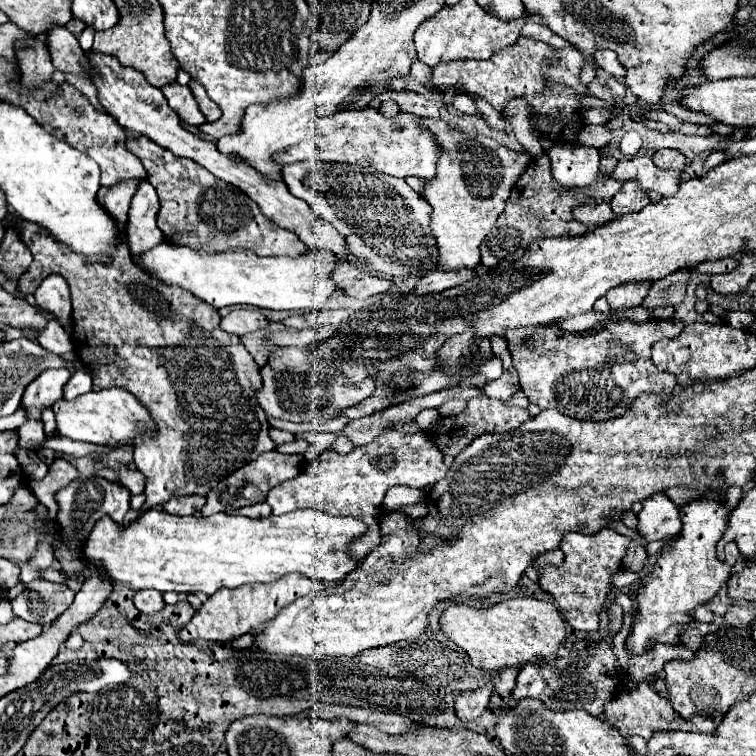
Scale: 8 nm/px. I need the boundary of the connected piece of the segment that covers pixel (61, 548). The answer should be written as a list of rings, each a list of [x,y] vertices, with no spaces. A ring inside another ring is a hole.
[[[88,477],[88,479],[76,479],[72,481],[68,487],[60,489],[56,493],[56,501],[60,505],[60,511],[56,515],[58,523],[62,523],[62,539],[58,543],[58,551],[56,551],[56,559],[62,565],[62,571],[72,579],[78,573],[84,573],[88,567],[82,563],[82,555],[80,555],[80,547],[86,541],[88,531],[92,529],[92,525],[102,517],[102,515],[110,515],[116,523],[124,521],[124,515],[130,509],[130,491],[118,481],[108,481],[104,477]]]

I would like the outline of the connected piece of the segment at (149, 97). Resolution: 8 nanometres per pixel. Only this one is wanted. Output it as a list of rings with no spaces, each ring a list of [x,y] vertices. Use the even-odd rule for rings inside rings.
[[[88,51],[88,59],[100,73],[100,77],[94,79],[94,85],[98,87],[100,103],[122,127],[150,137],[160,147],[176,153],[178,157],[186,157],[186,159],[192,159],[192,161],[200,163],[214,177],[242,189],[248,197],[252,197],[252,201],[258,203],[258,207],[262,209],[262,213],[268,219],[272,219],[276,225],[296,233],[308,249],[330,249],[338,257],[346,259],[348,249],[346,249],[344,237],[328,221],[320,219],[320,215],[316,215],[316,211],[312,211],[312,207],[308,207],[306,201],[294,197],[288,191],[284,181],[264,179],[264,175],[260,175],[254,167],[248,167],[248,163],[236,163],[236,159],[228,159],[228,155],[224,155],[220,149],[216,149],[214,143],[202,139],[200,135],[190,133],[188,129],[184,129],[182,123],[180,123],[180,117],[176,115],[176,111],[170,109],[162,91],[152,87],[144,79],[144,75],[140,75],[140,71],[130,69],[130,67],[122,67],[118,63],[118,59],[112,59],[112,57],[100,55],[100,53],[92,53],[92,51]]]

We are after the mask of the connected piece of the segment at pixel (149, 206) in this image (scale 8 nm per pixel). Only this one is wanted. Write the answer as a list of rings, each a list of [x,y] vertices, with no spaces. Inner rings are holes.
[[[142,181],[128,211],[128,245],[132,255],[140,255],[164,241],[164,233],[156,225],[158,209],[160,203],[154,187],[148,181]]]

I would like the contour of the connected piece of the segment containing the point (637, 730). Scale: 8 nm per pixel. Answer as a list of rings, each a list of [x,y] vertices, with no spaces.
[[[646,681],[638,683],[636,689],[624,691],[614,699],[610,699],[604,707],[604,715],[606,715],[606,723],[616,727],[622,735],[642,735],[644,739],[650,739],[654,731],[662,731],[662,729],[680,729],[680,731],[698,731],[698,733],[712,733],[716,729],[712,719],[700,715],[694,715],[692,719],[682,719],[678,713],[674,713],[670,701],[660,697]]]

